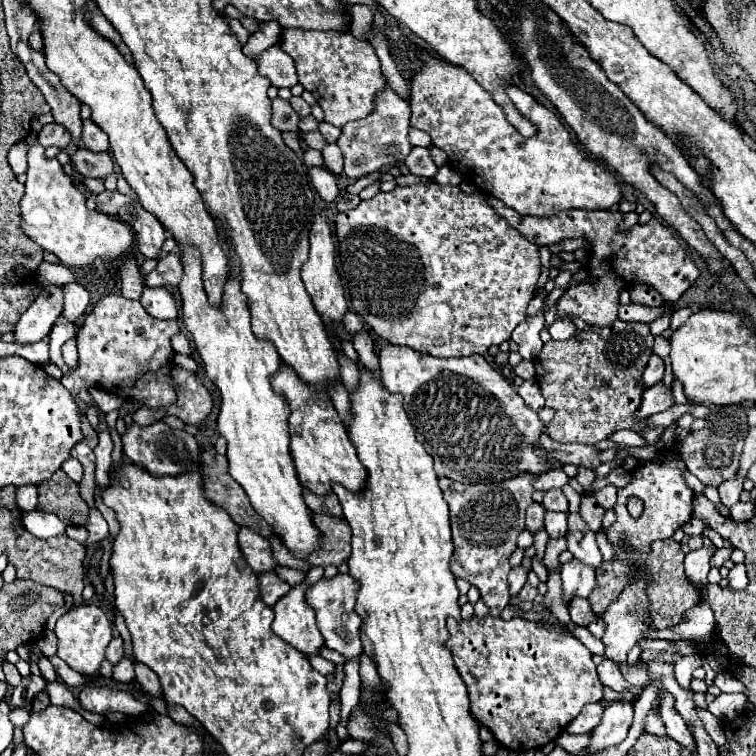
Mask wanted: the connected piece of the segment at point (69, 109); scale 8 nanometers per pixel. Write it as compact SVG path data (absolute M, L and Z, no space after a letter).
M30 59L30 61L22 61L22 63L24 63L32 83L42 91L46 103L50 105L54 121L64 125L72 133L72 141L78 147L84 147L80 101L60 83L60 77L46 67L44 59Z

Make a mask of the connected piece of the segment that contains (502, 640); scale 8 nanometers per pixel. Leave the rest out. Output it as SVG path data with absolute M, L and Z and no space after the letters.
M486 615L484 619L472 617L470 621L454 621L448 619L450 639L446 641L454 665L468 687L470 711L480 725L486 725L498 743L512 751L528 751L540 749L546 743L554 741L564 727L578 717L584 705L596 703L602 697L602 683L596 673L596 665L592 663L592 653L586 645L582 645L576 637L568 633L556 633L538 627L528 619L510 619L504 621L500 617Z

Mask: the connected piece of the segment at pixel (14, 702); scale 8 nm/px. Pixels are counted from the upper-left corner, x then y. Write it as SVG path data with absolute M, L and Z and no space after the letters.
M28 675L22 677L20 685L14 687L12 697L10 697L10 705L12 707L28 707L32 703L32 699L46 689L46 681L40 675Z

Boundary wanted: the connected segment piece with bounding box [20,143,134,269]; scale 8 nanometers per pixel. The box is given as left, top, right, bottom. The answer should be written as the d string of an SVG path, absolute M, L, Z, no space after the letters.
M32 143L32 151L28 151L28 171L26 171L26 191L20 201L20 211L22 211L22 221L20 227L26 237L30 237L34 243L38 243L44 251L54 253L64 265L68 267L78 267L78 269L90 269L98 259L104 263L114 263L122 261L128 257L134 249L134 233L128 225L122 221L108 217L100 211L92 211L86 207L86 195L78 191L74 185L72 177L68 177L62 169L62 165L56 159L48 159L44 155L44 147L40 143Z

